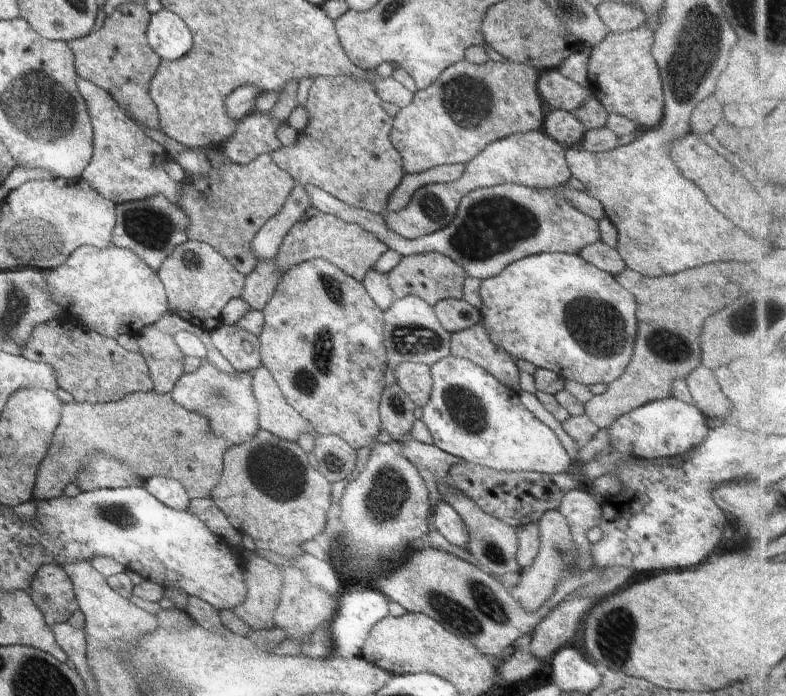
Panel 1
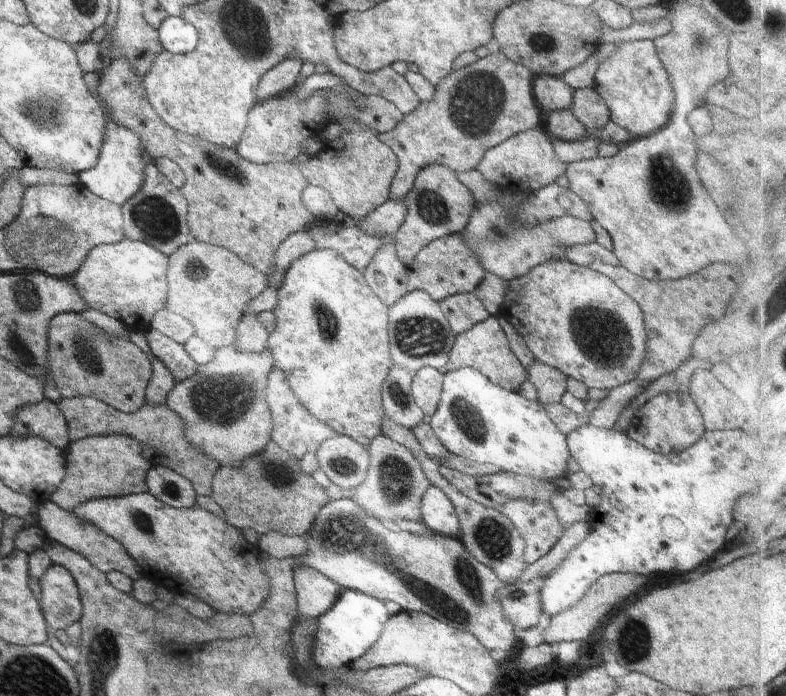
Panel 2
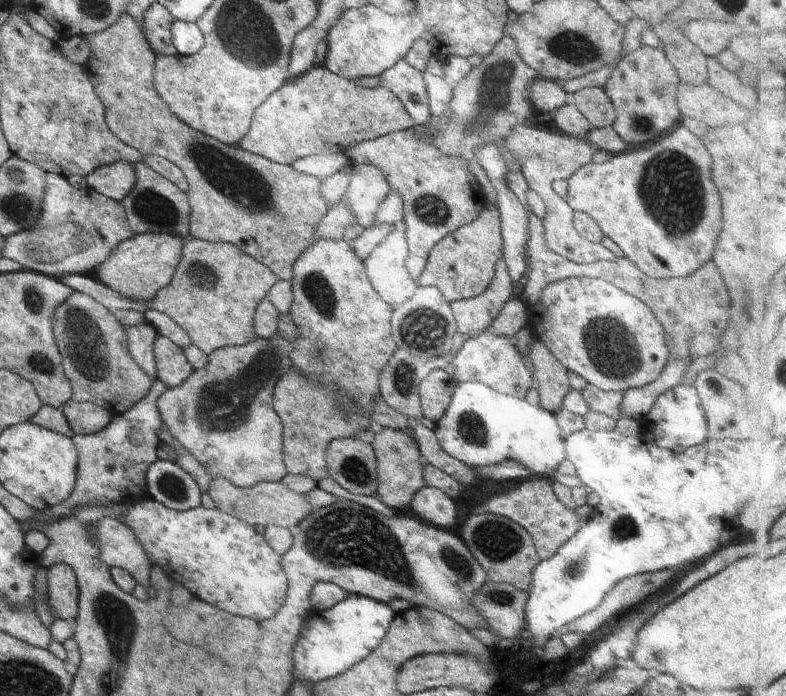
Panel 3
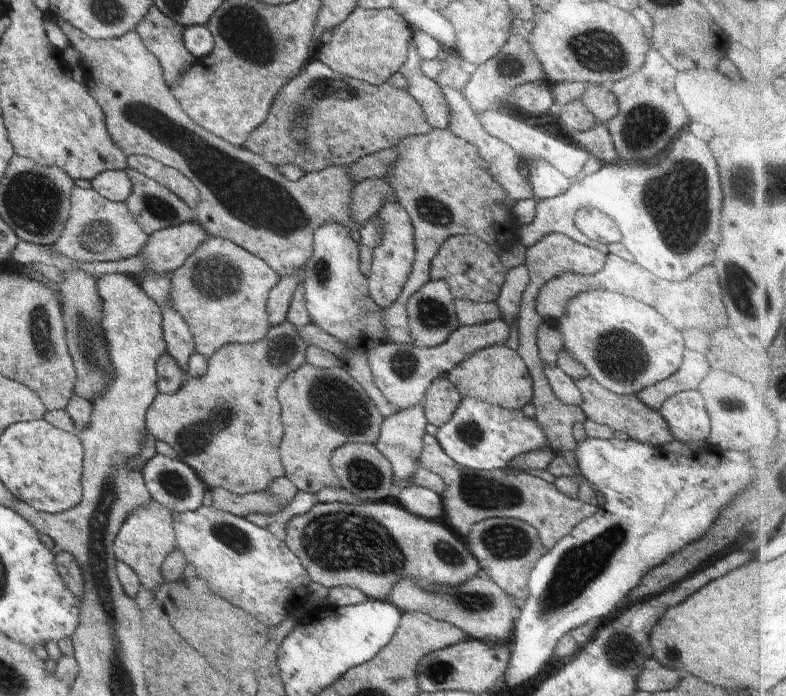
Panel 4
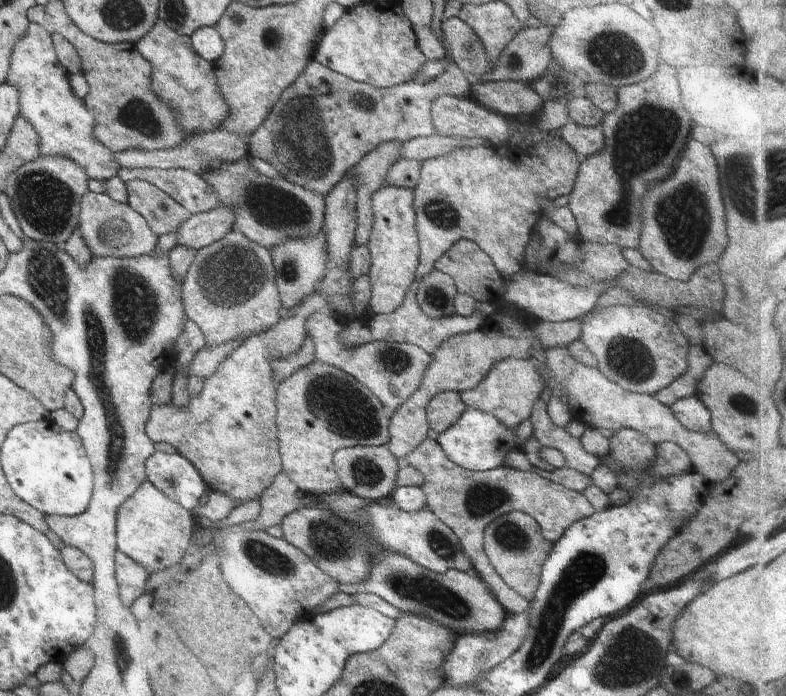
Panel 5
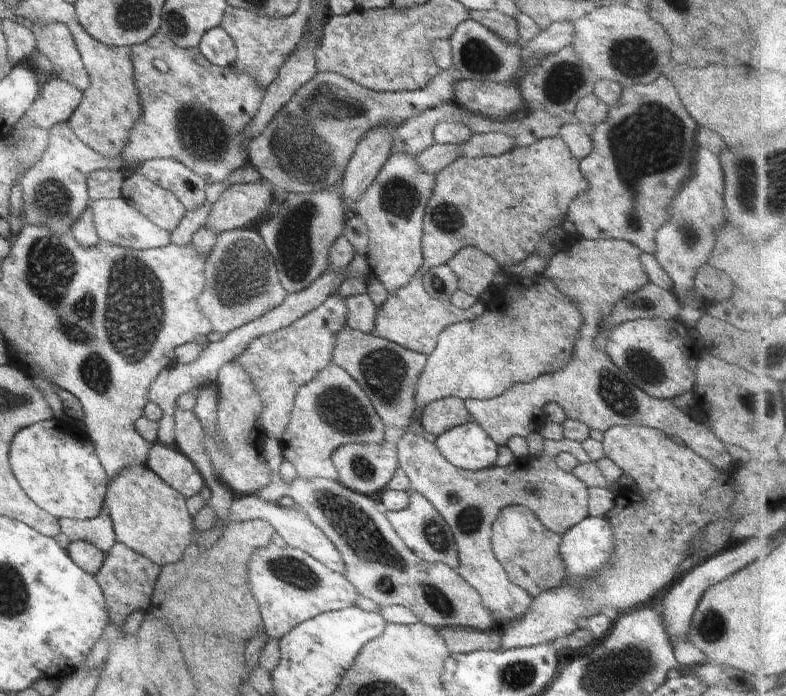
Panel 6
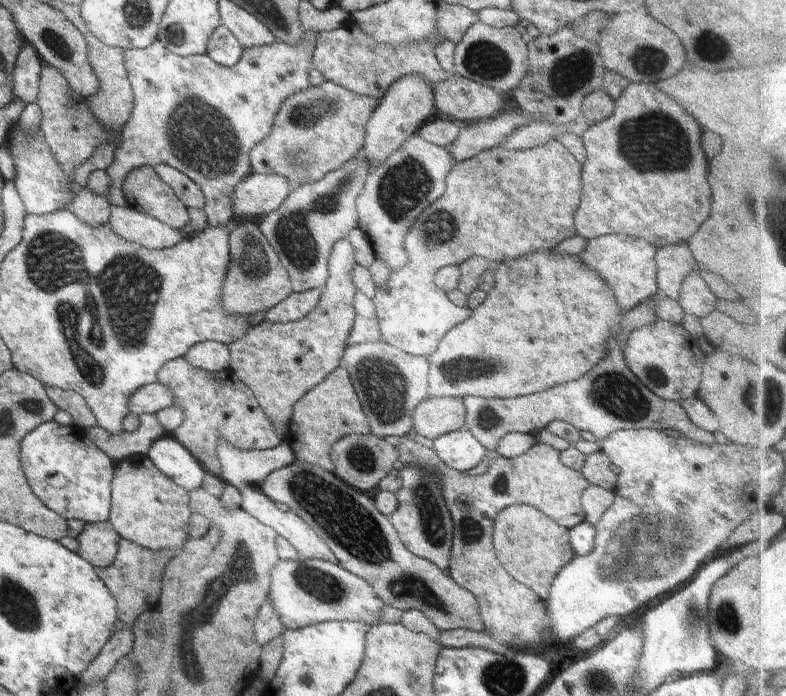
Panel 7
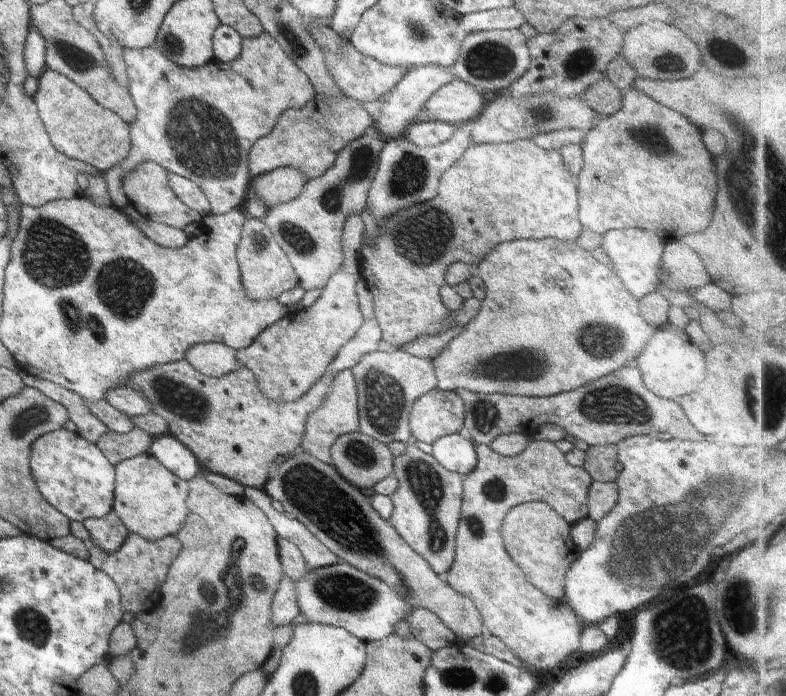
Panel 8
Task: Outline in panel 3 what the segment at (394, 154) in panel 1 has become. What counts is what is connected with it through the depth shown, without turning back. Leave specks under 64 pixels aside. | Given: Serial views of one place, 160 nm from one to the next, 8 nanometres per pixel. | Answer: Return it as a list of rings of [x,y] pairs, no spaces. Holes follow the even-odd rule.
[[[355,163],[341,201],[356,216],[356,222],[368,228],[375,224],[378,207],[390,190],[386,176],[376,166]]]

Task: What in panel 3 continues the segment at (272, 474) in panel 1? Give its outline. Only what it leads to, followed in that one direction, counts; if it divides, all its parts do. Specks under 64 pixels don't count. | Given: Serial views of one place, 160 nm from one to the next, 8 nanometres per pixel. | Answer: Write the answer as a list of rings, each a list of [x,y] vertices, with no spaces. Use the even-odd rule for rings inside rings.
[[[220,476],[212,481],[208,494],[214,501],[216,509],[226,514],[231,514],[234,518],[238,518],[238,520],[242,520],[252,527],[255,527],[257,524],[265,528],[275,525],[292,531],[312,512],[312,506],[306,502],[304,494],[296,494],[288,486],[284,486],[281,481],[263,481],[250,486],[250,488],[241,488],[230,484],[230,480]]]

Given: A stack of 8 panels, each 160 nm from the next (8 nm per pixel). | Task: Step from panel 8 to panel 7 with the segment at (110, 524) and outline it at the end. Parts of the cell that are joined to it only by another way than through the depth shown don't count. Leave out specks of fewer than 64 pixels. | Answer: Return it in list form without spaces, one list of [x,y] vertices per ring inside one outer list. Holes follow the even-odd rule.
[[[109,520],[96,524],[85,523],[77,538],[77,553],[94,568],[106,568],[114,564],[120,539],[121,536]]]

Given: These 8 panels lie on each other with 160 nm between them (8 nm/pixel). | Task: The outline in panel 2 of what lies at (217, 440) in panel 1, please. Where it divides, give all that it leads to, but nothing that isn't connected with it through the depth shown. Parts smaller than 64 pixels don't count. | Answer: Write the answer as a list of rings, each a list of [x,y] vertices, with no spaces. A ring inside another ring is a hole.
[[[92,397],[63,398],[57,405],[66,419],[70,442],[94,435],[131,436],[141,444],[141,451],[152,467],[165,466],[186,477],[193,484],[196,495],[211,496],[212,479],[220,465],[185,439],[182,419],[166,404],[143,405],[140,410],[133,413],[123,413]]]

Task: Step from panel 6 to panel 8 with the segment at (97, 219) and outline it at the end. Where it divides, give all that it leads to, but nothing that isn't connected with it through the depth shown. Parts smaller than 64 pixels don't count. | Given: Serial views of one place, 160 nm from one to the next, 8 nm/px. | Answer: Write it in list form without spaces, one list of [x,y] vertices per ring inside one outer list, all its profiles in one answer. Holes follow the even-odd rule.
[[[136,209],[124,212],[131,223],[138,225],[141,231],[154,242],[169,249],[179,249],[188,244],[189,238],[183,229],[177,229],[162,223],[154,222],[149,217],[144,217]]]

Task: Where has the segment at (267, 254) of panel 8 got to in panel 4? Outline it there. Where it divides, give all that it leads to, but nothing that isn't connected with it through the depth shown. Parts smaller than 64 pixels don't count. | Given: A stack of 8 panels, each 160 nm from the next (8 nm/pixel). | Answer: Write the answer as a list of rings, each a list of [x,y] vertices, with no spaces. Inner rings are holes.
[[[210,236],[173,272],[169,301],[173,302],[172,306],[188,325],[196,352],[209,357],[221,346],[234,343],[252,344],[267,335],[270,324],[266,305],[269,292],[279,280],[279,274],[259,256],[227,238]]]

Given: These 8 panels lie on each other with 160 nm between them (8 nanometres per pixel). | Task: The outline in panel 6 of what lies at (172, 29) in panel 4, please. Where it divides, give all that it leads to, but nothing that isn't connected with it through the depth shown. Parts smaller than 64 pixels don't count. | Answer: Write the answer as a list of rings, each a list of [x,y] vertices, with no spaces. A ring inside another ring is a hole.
[[[159,30],[154,33],[146,42],[130,47],[131,63],[134,67],[134,84],[137,88],[140,103],[139,117],[134,121],[129,132],[127,143],[121,152],[121,160],[123,163],[119,168],[120,172],[124,174],[126,171],[136,170],[142,163],[150,159],[172,159],[195,172],[208,185],[216,183],[226,183],[227,179],[235,173],[238,169],[244,167],[247,162],[247,142],[243,137],[243,133],[249,127],[250,121],[257,115],[258,109],[262,104],[262,99],[265,95],[265,90],[258,84],[258,81],[244,69],[238,67],[219,67],[211,63],[201,52],[198,47],[183,49],[176,46],[167,36],[164,36]]]

